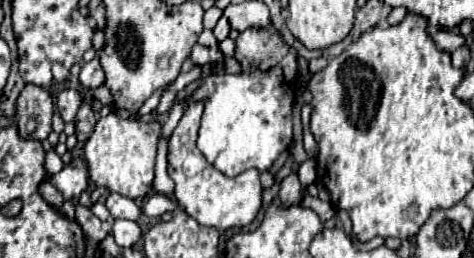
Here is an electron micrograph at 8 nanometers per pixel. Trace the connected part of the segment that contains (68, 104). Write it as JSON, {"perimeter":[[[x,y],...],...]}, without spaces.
{"perimeter":[[[68,88],[68,90],[62,90],[56,98],[56,106],[58,106],[58,112],[62,116],[64,122],[72,122],[74,116],[76,116],[76,110],[80,106],[80,92],[74,90],[74,88]]]}

